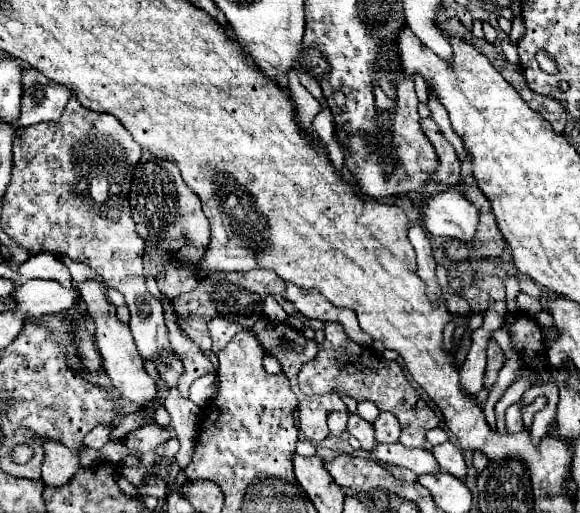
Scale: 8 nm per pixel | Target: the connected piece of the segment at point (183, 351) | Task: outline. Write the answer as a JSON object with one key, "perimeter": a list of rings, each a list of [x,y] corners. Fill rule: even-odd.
{"perimeter":[[[162,295],[160,297],[162,307],[164,307],[164,319],[166,319],[166,327],[168,327],[168,339],[172,349],[178,353],[178,359],[184,363],[184,373],[180,381],[194,381],[206,373],[214,373],[214,365],[210,363],[210,359],[190,341],[190,337],[184,332],[180,331],[178,327],[178,317],[176,311],[172,307],[172,301]]]}

